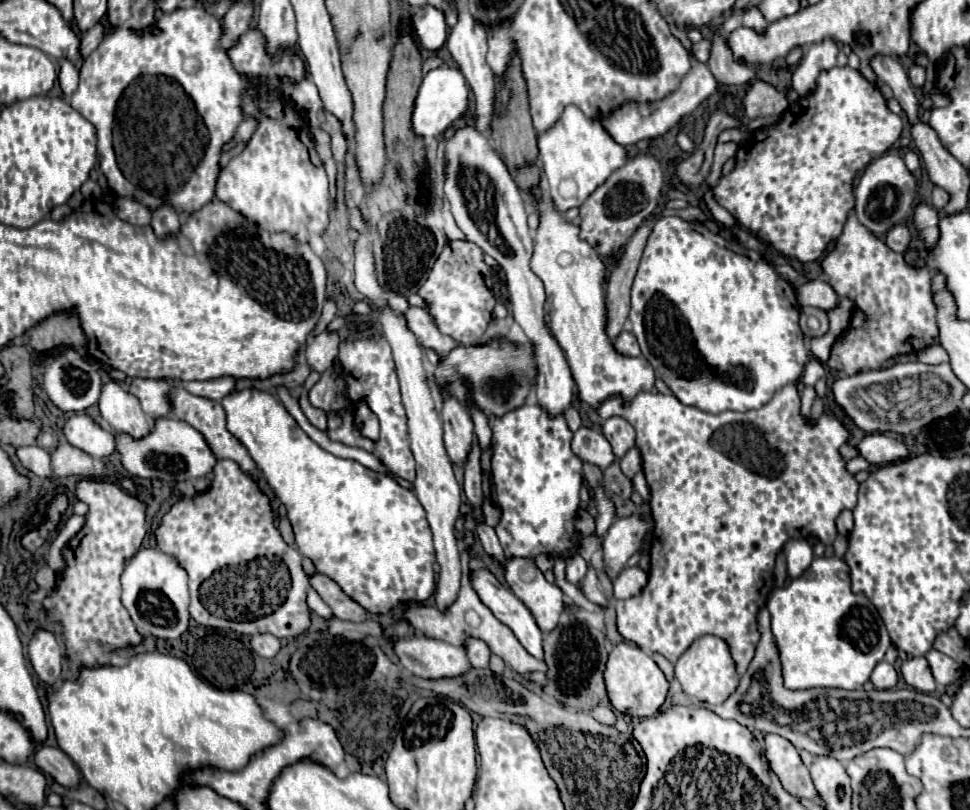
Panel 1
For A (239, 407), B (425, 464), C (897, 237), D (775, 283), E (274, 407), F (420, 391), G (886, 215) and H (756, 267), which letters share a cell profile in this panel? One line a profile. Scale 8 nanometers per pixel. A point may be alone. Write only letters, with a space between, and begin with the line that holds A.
A E
B F
C
D H
G

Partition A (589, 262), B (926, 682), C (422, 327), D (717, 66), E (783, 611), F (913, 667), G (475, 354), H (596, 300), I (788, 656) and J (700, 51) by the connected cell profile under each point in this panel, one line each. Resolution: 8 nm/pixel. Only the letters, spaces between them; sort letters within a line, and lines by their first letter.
A H
B F
C
D
E I
G
J

